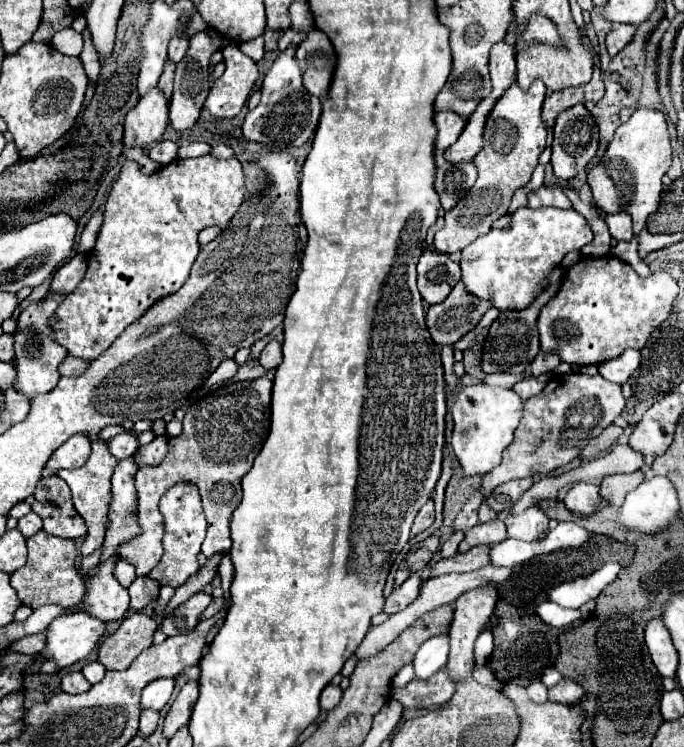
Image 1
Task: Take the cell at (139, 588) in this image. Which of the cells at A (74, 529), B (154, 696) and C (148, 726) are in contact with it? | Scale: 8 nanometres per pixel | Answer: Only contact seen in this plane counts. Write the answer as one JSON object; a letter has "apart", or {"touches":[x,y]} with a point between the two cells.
{"A":"apart","B":"apart","C":"apart"}

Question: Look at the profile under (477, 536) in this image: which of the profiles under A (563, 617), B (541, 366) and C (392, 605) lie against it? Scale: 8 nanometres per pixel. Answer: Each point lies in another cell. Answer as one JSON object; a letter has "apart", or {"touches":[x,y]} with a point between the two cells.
{"A":"apart","B":"apart","C":"apart"}

